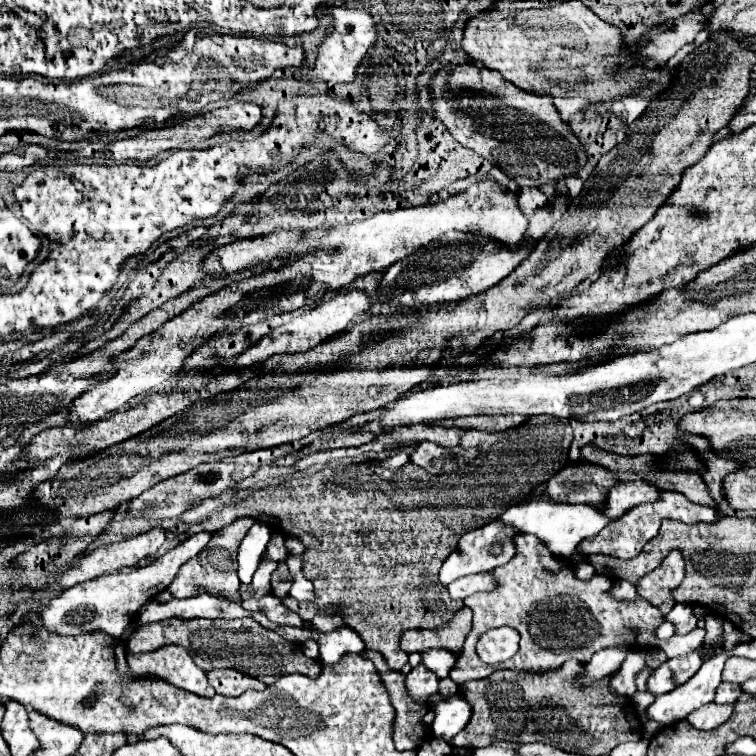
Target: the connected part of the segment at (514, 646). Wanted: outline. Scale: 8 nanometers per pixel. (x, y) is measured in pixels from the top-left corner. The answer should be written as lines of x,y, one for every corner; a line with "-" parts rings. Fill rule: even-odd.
496,628
482,634
478,640
478,656
486,664
498,664
512,658
518,652
520,634
514,628

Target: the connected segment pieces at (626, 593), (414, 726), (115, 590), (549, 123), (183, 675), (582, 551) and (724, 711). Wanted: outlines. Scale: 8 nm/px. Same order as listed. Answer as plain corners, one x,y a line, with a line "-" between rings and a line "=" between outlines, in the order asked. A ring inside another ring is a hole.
614,580
612,582
612,588
608,590
608,594
616,596
616,598
636,598
636,588
630,582
=
364,650
364,656
368,656
368,660
372,660
374,666
384,666
378,670
378,676
380,676
382,684
388,688
392,706
396,708
394,734
392,734
396,750
418,748
430,736
430,730
420,726
420,718
424,716
428,706
420,706
408,696
406,686
404,686
404,676
400,672
390,670
378,652
=
198,532
192,534
188,540
178,544
176,548
168,550
164,556
156,558
152,564
136,568
132,572
116,572
98,576
86,582
80,582
68,590
64,590
58,598
50,600
48,606
40,608
38,616
42,626
48,632
56,632
60,636
82,636
86,632
102,630
112,638
120,638
124,628
132,624
138,610
152,598
156,598
160,592
164,592
170,582
174,580
178,568
194,558
210,540
210,532
=
446,64
428,84
434,118
466,148
474,150
504,174
526,176
546,184
574,174
586,164
586,150
560,120
550,96
536,96
506,82
496,70
482,64
=
168,644
146,654
126,654
126,660
132,678
160,678
180,690
206,698
216,694
206,680
206,672
200,670
188,650
178,644
=
662,490
662,492
664,492
664,496
660,496
660,500
654,500
652,504
640,504
636,508
630,508
624,516
620,516
620,520
614,520
612,524
608,524
598,536
582,540
576,546
576,552
580,556
606,554
606,556
616,556
616,558
626,560
626,558
634,558
636,554
640,554
644,544
658,534
660,524
666,518
680,520
684,524
698,524
698,522
714,522
714,520
718,520
718,514
716,514
714,508
696,504
696,502
688,500
684,494
680,494
680,492
672,492
672,490
=
734,704
704,706
704,708
698,708
696,712
692,712
692,714
688,716
688,722
690,722
694,728
712,730
712,728
720,726
722,722
726,722
732,712
734,712

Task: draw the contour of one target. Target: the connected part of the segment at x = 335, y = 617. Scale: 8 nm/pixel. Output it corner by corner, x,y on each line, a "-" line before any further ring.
320,611
314,617
312,623
322,633
330,633
334,631
334,628
338,628
338,626
344,626
344,622
342,622
342,616
340,613
330,614
324,611

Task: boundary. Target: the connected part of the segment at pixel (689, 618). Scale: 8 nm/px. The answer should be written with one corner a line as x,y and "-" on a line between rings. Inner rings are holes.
676,604
670,612
670,622
676,626
676,634
686,634
696,628
696,616
692,614
692,606

